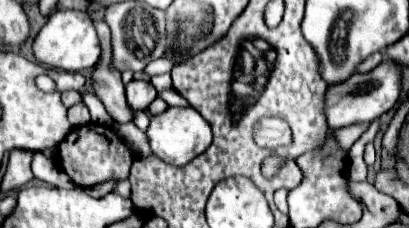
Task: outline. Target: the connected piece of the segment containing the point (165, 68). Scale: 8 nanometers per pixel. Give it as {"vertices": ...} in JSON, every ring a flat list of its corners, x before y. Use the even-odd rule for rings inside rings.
{"vertices":[[162,58,162,60,154,60,152,64,148,64,148,66,144,68,144,72,146,72,148,76,154,76,154,74,166,74,166,72,170,72,172,68,174,68,174,62,168,60,168,58]]}

